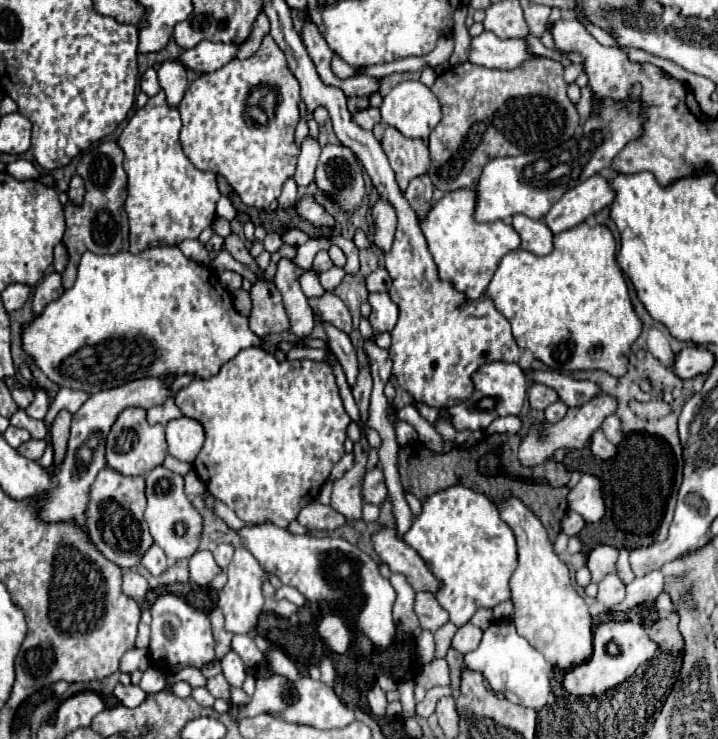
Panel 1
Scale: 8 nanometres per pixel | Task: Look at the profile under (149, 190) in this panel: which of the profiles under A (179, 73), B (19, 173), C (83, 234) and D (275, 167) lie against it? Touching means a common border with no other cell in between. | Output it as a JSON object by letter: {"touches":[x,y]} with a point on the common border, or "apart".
{"A":{"touches":[166,100]},"B":"apart","C":{"touches":[126,193]},"D":{"touches":[182,148]}}

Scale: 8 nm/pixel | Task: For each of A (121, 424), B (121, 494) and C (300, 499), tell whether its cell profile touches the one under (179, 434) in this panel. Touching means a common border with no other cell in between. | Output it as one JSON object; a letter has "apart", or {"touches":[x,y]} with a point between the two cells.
{"A":{"touches":[165,439]},"B":"apart","C":{"touches":[204,433]}}

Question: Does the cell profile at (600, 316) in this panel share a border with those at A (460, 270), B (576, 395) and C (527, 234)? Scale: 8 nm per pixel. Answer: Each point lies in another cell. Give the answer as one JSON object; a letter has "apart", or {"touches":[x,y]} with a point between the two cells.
{"A":{"touches":[497,266]},"B":{"touches":[558,371]},"C":{"touches":[539,254]}}

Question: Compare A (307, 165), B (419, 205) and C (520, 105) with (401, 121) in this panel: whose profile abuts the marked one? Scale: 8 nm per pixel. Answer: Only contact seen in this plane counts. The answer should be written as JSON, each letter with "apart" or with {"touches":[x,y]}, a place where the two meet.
{"A":"apart","B":"apart","C":{"touches":[440,110]}}

